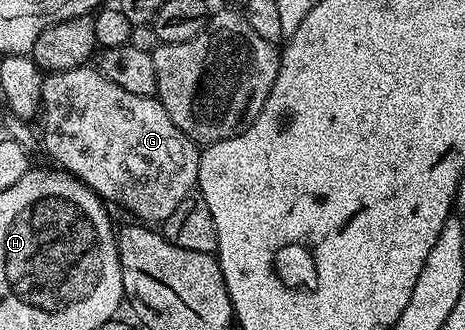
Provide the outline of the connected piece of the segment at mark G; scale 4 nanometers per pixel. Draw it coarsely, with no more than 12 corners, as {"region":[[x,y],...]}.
{"region":[[92,65],[42,77],[45,150],[142,223],[194,193],[201,150]]}

